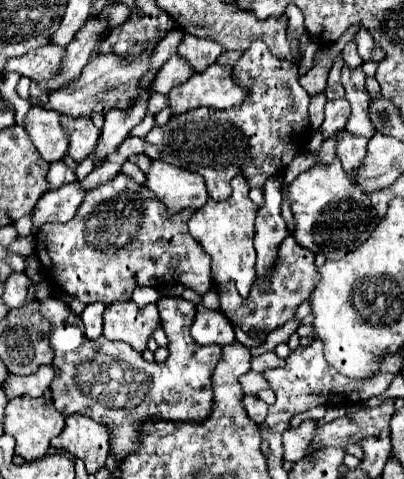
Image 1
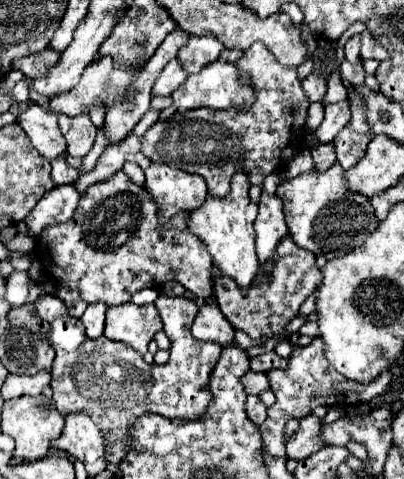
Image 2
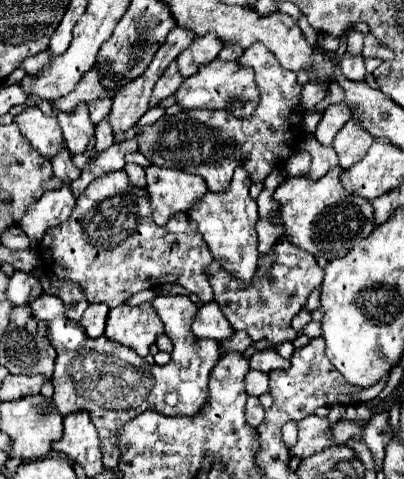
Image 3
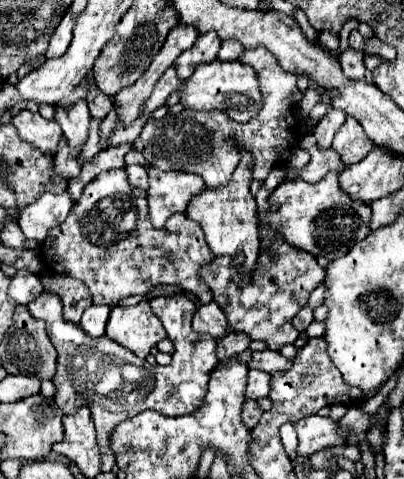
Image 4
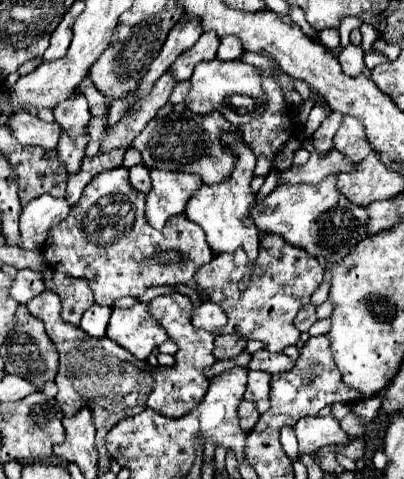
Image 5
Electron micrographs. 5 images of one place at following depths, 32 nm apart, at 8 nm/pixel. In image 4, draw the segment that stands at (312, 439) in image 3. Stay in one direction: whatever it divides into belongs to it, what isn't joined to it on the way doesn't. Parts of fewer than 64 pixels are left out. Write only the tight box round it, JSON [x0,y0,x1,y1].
[296,416,344,456]

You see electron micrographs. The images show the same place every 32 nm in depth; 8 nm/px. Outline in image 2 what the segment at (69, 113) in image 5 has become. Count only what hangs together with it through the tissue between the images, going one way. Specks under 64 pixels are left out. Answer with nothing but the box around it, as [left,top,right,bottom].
[60,114,98,158]

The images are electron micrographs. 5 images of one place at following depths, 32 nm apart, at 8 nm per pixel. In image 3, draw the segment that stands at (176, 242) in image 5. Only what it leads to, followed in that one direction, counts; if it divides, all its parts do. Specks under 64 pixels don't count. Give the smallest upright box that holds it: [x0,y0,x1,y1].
[38,170,214,308]

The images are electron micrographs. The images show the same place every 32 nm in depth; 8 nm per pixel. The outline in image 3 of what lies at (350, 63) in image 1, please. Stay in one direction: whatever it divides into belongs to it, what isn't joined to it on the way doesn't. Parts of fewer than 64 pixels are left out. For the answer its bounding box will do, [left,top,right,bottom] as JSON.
[346,32,362,56]

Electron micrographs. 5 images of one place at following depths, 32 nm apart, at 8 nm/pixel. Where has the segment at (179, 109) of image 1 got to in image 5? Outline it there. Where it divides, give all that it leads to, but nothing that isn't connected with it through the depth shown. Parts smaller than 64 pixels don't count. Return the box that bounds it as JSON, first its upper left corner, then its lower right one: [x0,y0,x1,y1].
[184,60,264,114]

